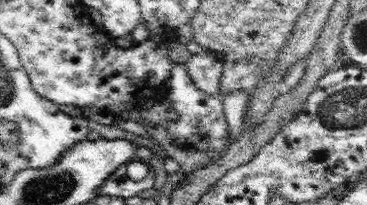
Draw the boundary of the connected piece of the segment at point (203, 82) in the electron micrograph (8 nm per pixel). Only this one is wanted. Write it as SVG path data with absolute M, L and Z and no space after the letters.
M208 50L192 54L185 64L200 91L214 96L220 94L220 79L225 63L216 52Z

